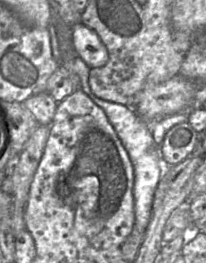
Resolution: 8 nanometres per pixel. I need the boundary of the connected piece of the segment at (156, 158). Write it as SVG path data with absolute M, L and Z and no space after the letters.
M77 54L75 57L74 71L81 79L81 90L106 114L110 124L114 128L117 136L128 153L130 161L134 169L134 212L135 223L131 235L142 235L144 237L145 230L148 226L154 193L159 180L164 172L165 165L162 164L162 158L159 154L159 146L154 143L151 127L153 124L144 121L134 110L134 108L126 107L110 101L100 99L93 94L89 85L90 67Z

